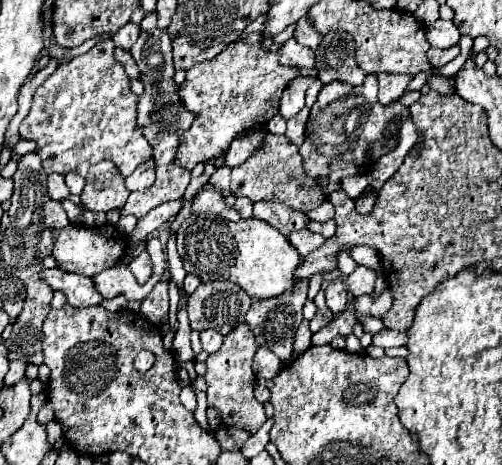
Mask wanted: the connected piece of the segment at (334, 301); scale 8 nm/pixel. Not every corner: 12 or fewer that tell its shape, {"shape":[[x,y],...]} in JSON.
{"shape":[[341,278],[325,288],[327,308],[345,310],[349,296]]}

